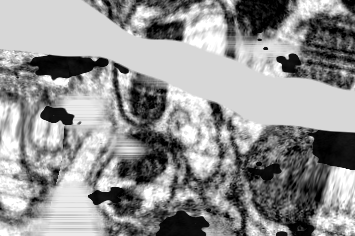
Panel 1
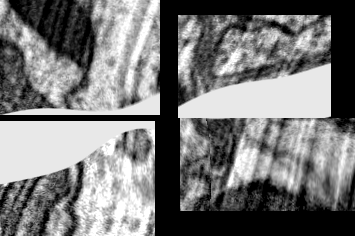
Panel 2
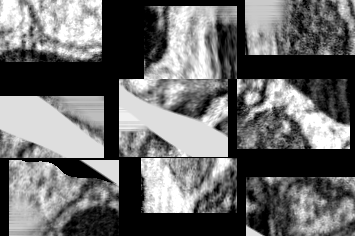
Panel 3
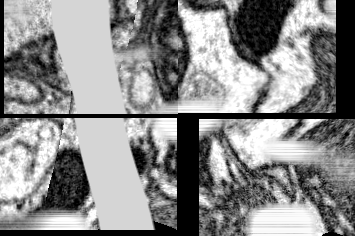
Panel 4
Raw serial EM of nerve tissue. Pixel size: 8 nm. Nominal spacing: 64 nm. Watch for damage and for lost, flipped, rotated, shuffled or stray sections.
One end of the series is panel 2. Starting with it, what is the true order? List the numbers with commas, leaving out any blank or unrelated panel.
2, 3, 4, 1

